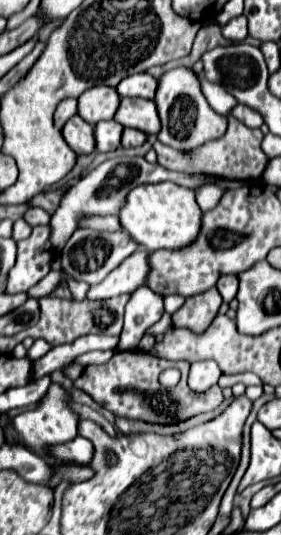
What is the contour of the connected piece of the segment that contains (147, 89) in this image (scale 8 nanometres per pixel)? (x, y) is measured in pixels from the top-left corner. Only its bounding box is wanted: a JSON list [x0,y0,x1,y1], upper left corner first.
[116,72,158,100]

